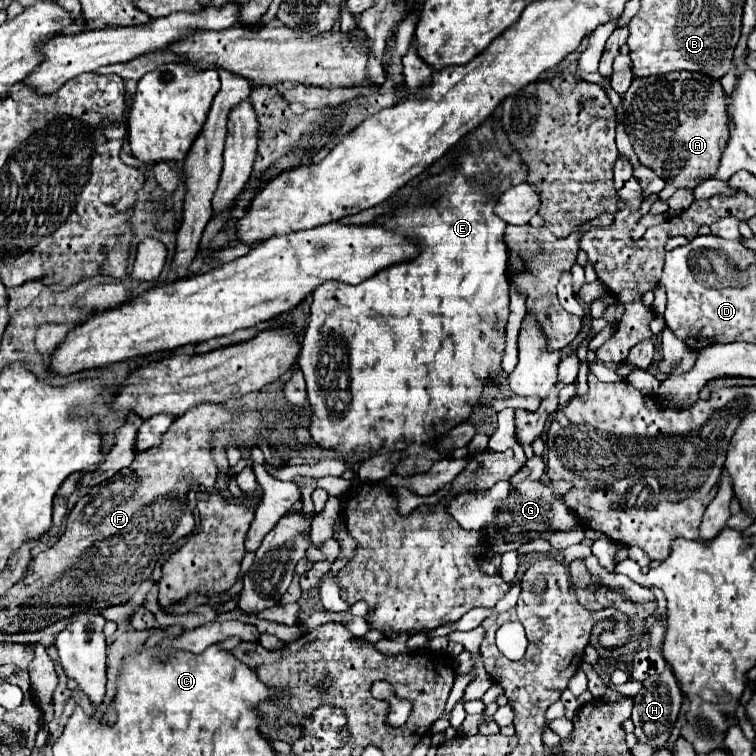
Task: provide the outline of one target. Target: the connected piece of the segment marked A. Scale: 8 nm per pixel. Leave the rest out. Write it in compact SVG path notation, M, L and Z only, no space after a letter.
M670 72L664 78L634 78L628 92L622 96L626 110L624 128L640 164L652 168L666 184L674 188L694 190L704 180L712 178L720 166L722 152L728 144L728 112L726 96L718 80L702 78L696 72Z

